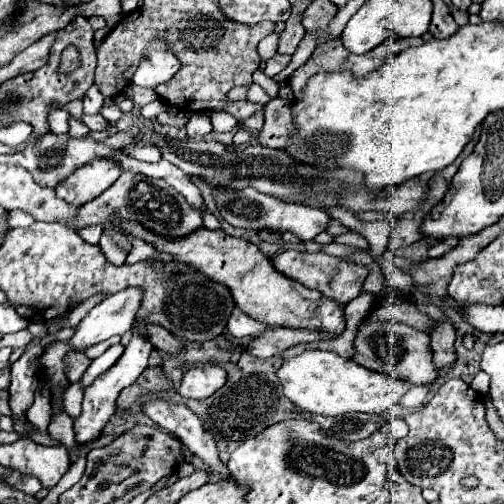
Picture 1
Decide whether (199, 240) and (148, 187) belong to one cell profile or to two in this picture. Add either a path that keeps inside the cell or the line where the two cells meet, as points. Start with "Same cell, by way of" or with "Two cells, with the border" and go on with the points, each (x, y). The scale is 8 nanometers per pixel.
Two cells, with the border (122, 217), (137, 221), (143, 224), (145, 228), (169, 238), (188, 236), (191, 232), (195, 232), (195, 230), (203, 227)

